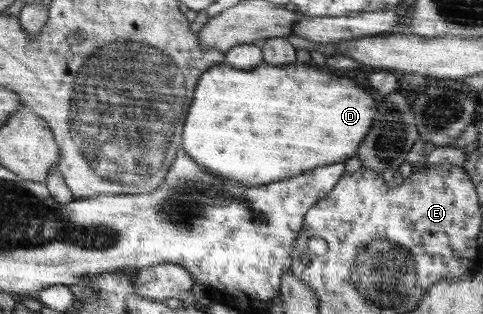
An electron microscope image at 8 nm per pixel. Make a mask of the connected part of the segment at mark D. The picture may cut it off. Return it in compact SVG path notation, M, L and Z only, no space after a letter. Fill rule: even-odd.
M261 62L252 70L242 70L227 63L211 66L209 70L202 74L195 90L194 105L191 107L190 115L187 115L186 118L187 125L185 127L187 127L187 131L184 130L182 134L182 150L185 149L187 155L191 155L197 163L201 163L207 171L211 171L215 175L221 175L225 179L233 179L233 181L245 183L245 185L261 185L261 183L265 185L265 183L271 184L278 180L295 178L295 175L299 176L305 171L309 172L311 169L315 169L315 167L347 161L354 157L355 153L358 152L357 147L361 145L365 135L370 133L369 129L371 129L371 123L373 123L373 115L377 111L375 101L373 101L373 97L365 89L357 87L351 79L333 77L333 75L329 75L325 71L319 71L317 67L313 69L313 67L315 67L313 64L276 66L265 62Z

